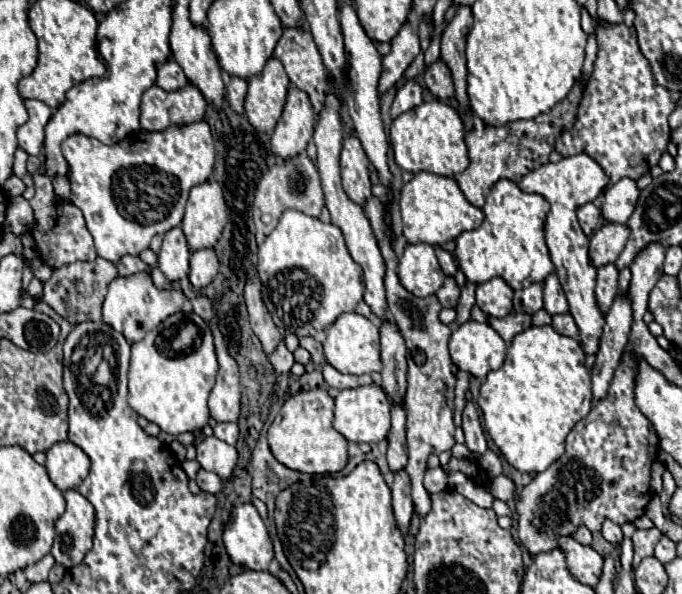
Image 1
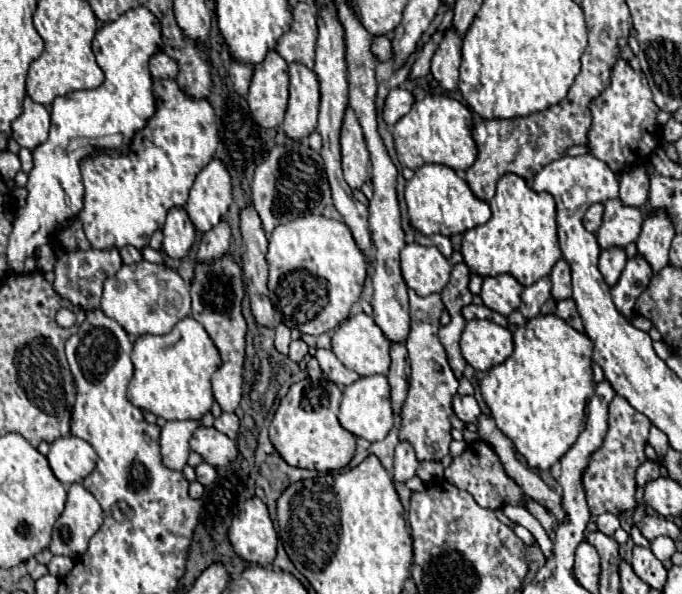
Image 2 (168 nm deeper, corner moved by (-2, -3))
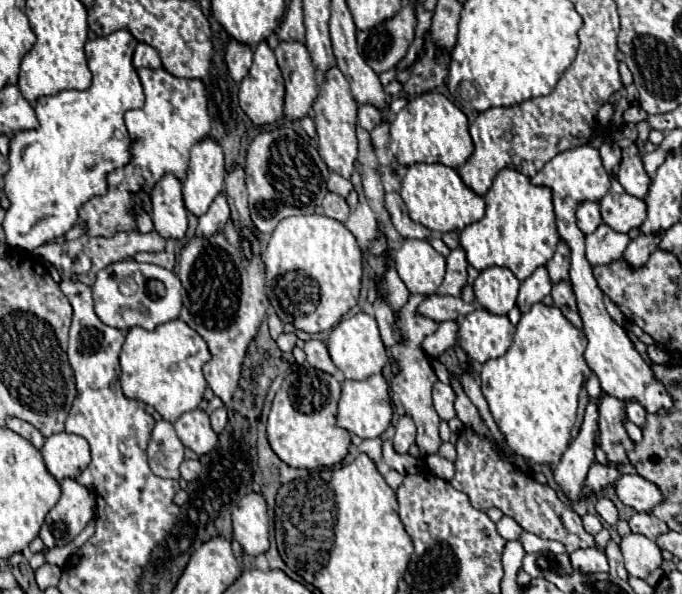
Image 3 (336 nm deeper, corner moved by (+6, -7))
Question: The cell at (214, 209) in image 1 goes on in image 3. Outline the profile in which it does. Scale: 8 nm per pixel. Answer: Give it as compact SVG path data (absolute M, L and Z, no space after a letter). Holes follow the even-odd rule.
M209 136L191 148L191 162L187 168L187 180L183 182L183 202L185 208L197 218L207 212L207 206L223 190L225 166L223 150Z

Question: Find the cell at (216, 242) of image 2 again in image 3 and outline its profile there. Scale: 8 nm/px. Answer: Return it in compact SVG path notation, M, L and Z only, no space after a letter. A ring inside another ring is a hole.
M219 194L211 204L211 208L207 210L207 214L199 218L199 226L195 234L199 234L199 238L209 238L211 234L223 232L223 226L227 222L229 222L229 206L225 200L225 194Z

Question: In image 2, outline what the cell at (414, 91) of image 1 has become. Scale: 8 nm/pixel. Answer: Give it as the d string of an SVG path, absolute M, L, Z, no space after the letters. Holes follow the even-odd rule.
M393 88L385 98L383 120L387 124L395 124L403 114L407 114L407 110L411 110L411 106L413 106L411 92L403 88Z

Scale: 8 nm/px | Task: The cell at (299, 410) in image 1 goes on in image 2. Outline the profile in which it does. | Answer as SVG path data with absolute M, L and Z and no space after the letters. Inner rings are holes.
M305 378L291 384L287 396L281 398L269 426L271 444L277 448L277 452L287 464L307 470L329 472L345 468L351 462L355 452L355 436L339 424L339 404L341 388L335 382L319 378L313 384L309 378Z

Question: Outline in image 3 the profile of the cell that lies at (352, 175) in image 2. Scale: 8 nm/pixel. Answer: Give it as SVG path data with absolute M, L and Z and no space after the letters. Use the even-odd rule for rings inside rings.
M333 68L325 74L325 80L321 84L321 92L313 104L315 110L315 124L317 124L317 140L319 140L319 154L329 166L331 172L351 178L355 170L355 160L357 160L357 136L355 136L355 126L357 126L357 102L351 98L349 82L343 78L339 68Z

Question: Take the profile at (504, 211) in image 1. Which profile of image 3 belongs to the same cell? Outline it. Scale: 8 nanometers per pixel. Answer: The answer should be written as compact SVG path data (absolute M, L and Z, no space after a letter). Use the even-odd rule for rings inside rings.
M505 168L495 176L493 186L485 194L485 204L485 216L461 232L461 248L473 268L479 272L491 266L509 268L515 278L523 282L553 258L559 234L549 188L533 186L521 172Z

